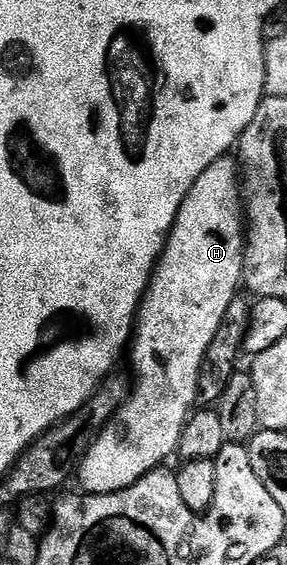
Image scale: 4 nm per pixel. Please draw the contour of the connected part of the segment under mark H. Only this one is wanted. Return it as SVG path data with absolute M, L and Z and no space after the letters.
M227 156L216 160L216 164L208 164L200 180L192 184L184 204L180 204L174 227L166 238L166 247L150 275L150 285L138 305L132 345L128 350L128 358L130 354L134 361L132 393L82 457L76 482L82 485L79 487L85 493L111 494L128 488L148 471L159 469L165 458L175 457L186 420L198 402L200 364L204 364L204 352L208 352L208 344L212 344L212 336L216 336L228 304L239 297L243 253L244 199L240 189L240 166L233 157Z

